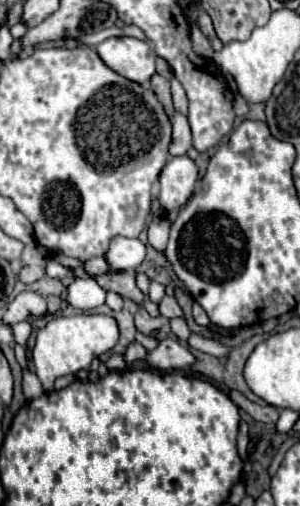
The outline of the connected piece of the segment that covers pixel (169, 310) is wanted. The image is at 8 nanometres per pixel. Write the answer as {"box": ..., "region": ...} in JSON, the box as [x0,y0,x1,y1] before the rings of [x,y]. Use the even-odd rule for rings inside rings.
{"box":[158,296,182,318],"region":[[[164,296],[158,308],[160,308],[160,314],[162,314],[164,318],[182,316],[182,310],[180,310],[180,306],[178,306],[178,302],[176,302],[176,298],[174,298],[174,296]]]}

